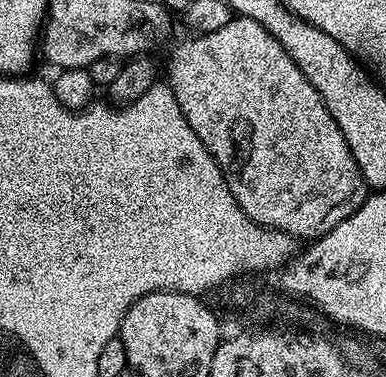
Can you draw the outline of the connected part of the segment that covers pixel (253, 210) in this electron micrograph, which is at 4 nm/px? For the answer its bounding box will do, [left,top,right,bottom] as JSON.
[165,17,369,241]

